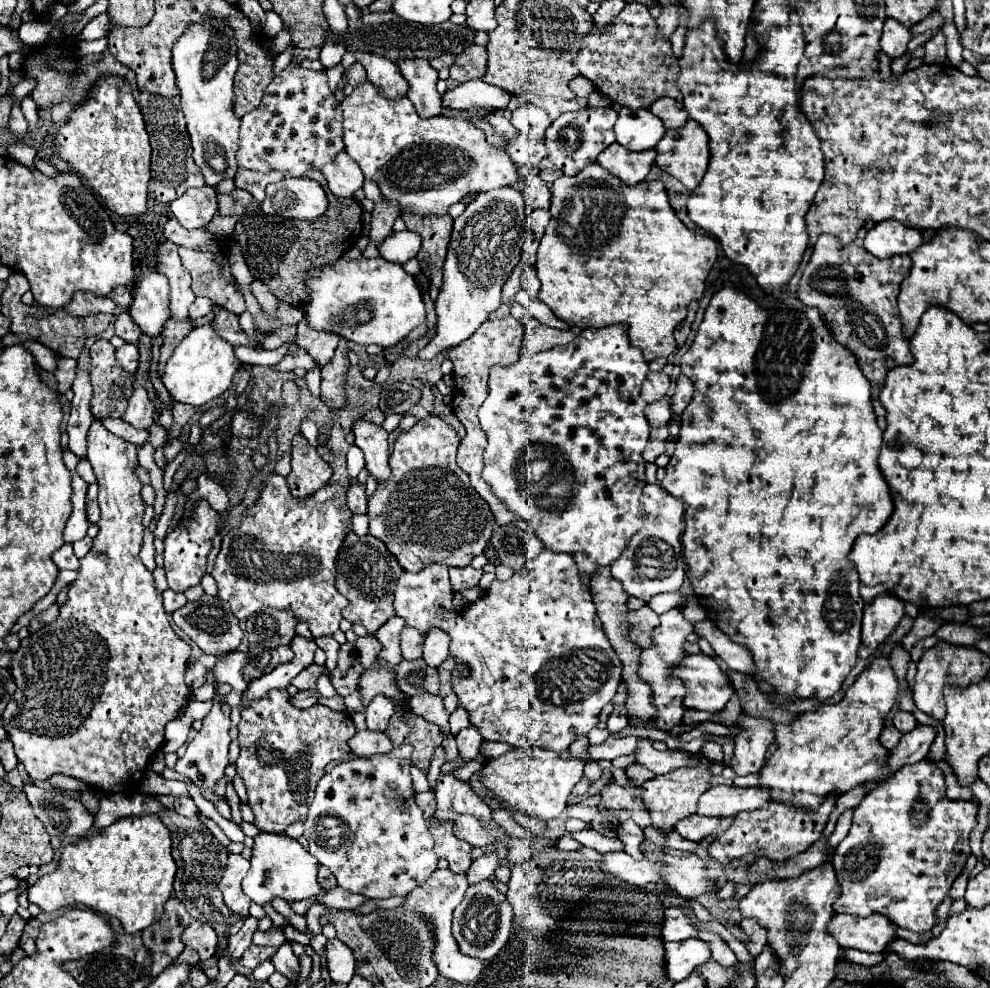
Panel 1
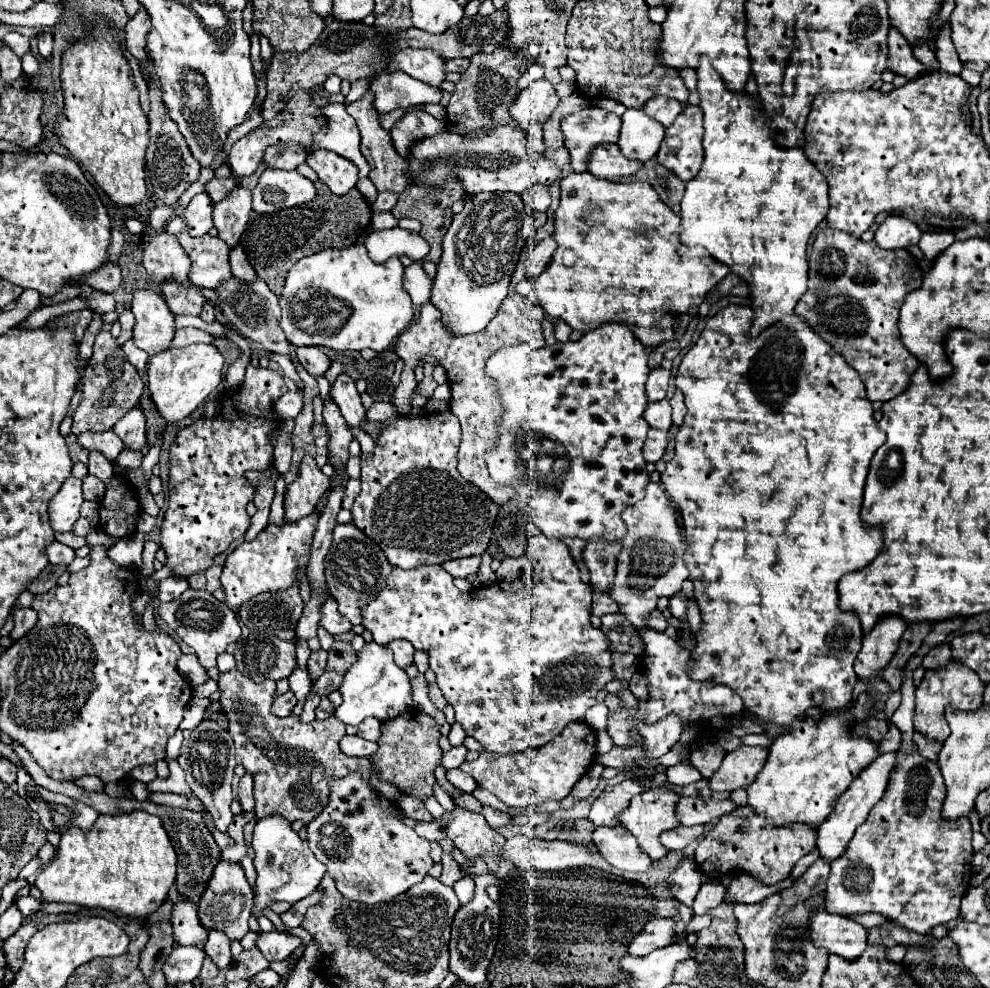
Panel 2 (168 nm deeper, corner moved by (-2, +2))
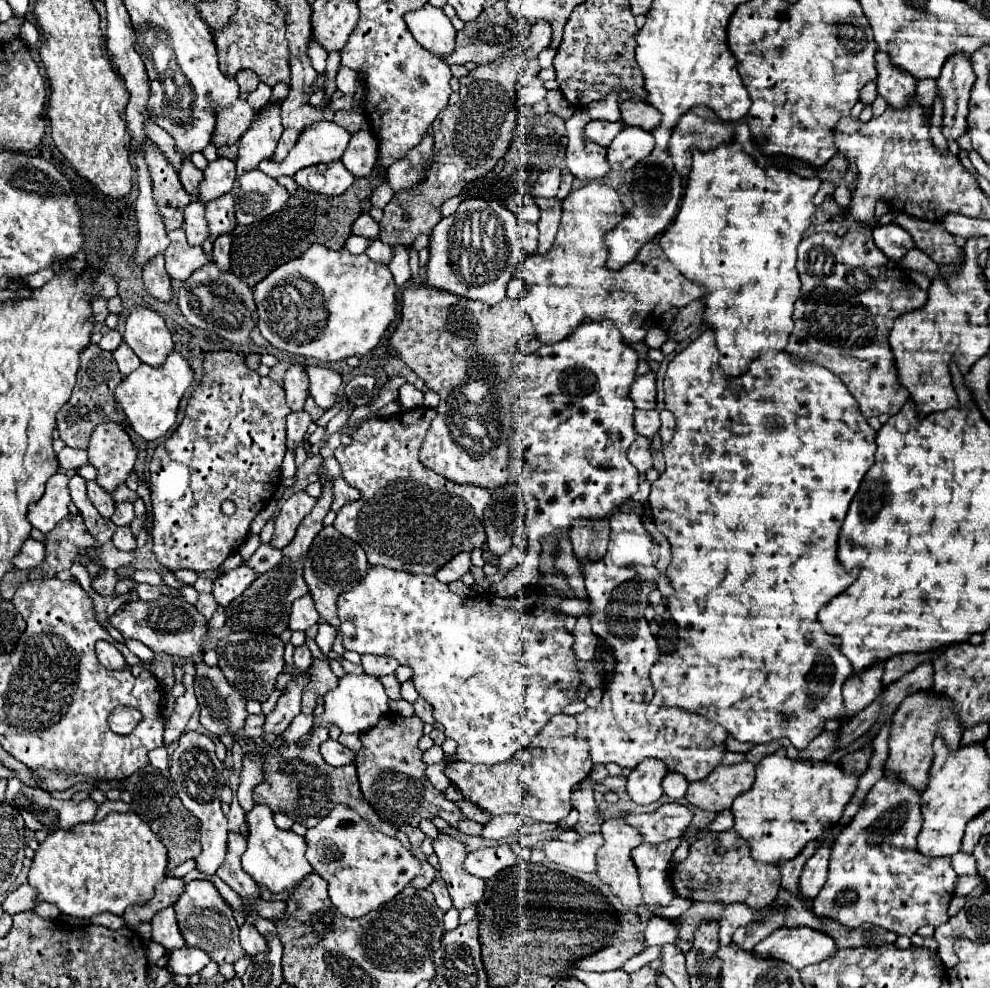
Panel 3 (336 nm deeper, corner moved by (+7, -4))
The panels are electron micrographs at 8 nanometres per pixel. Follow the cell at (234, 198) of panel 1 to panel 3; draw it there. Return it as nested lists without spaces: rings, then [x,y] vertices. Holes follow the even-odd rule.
[[[184,160],[178,174],[180,174],[180,182],[182,182],[184,190],[194,198],[194,194],[196,194],[194,186],[198,186],[198,182],[202,180],[202,170],[198,170],[190,160]]]

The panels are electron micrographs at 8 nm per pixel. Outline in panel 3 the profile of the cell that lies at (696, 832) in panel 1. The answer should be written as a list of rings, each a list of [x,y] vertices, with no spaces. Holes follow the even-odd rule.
[[[680,840],[662,842],[658,846],[640,844],[632,850],[632,862],[640,876],[640,888],[648,904],[668,906],[674,898],[674,890],[670,890],[670,880],[666,878],[668,862],[672,852],[678,848]]]

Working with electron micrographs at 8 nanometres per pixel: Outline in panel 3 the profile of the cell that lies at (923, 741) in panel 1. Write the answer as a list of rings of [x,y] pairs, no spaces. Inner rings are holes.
[[[824,842],[816,854],[804,864],[804,870],[800,874],[800,898],[802,900],[814,900],[818,896],[818,892],[822,890],[824,882],[826,882],[826,874],[828,874],[828,858],[830,858],[830,850],[832,850],[832,842]]]

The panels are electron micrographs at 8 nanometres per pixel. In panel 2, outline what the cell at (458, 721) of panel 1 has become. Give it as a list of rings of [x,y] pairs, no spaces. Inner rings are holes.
[[[455,722],[453,726],[451,726],[451,732],[449,732],[449,742],[451,742],[451,746],[459,746],[463,740],[465,740],[465,728],[459,724],[459,722]]]

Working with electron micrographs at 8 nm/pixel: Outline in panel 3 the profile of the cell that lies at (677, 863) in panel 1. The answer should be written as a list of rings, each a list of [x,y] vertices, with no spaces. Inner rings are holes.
[[[588,834],[574,844],[566,844],[560,840],[550,840],[542,846],[546,858],[554,864],[568,866],[580,872],[596,870],[596,850],[602,846],[602,834]]]

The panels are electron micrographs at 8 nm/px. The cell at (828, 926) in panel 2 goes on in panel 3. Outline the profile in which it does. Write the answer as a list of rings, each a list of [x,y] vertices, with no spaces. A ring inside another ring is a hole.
[[[798,926],[798,928],[778,928],[768,938],[760,940],[754,948],[756,958],[774,958],[790,964],[796,970],[802,970],[808,964],[818,964],[830,954],[836,946],[828,934],[818,930]]]

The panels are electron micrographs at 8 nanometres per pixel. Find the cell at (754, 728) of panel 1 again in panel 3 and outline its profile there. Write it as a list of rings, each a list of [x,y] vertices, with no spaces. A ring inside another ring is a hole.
[[[740,762],[732,766],[720,766],[702,782],[692,782],[686,792],[688,804],[706,810],[722,812],[728,810],[736,796],[750,790],[754,784],[754,764]]]

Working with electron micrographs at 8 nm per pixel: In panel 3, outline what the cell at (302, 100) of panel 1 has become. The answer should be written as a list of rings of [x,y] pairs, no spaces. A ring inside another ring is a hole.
[[[218,158],[210,162],[204,170],[204,178],[198,184],[198,200],[208,204],[224,194],[228,194],[236,180],[236,164],[228,158]]]

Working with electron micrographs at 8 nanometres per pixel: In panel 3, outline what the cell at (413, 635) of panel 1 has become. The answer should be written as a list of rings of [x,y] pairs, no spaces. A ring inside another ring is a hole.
[[[362,656],[362,668],[366,674],[374,674],[374,676],[386,676],[386,674],[394,674],[394,670],[398,668],[398,660],[394,658],[386,658],[386,656]]]

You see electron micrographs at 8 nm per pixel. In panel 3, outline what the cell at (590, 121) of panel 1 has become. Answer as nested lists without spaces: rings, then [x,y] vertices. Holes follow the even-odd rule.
[[[592,120],[586,124],[586,136],[600,144],[610,146],[610,142],[616,138],[616,134],[622,130],[622,122],[606,122],[606,120]]]

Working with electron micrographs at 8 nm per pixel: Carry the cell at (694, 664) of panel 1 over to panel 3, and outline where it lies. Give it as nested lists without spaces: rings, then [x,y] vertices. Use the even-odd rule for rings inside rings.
[[[614,512],[610,518],[610,542],[606,554],[598,562],[590,562],[580,566],[580,574],[586,582],[586,596],[590,600],[590,624],[592,632],[602,638],[616,660],[616,666],[612,670],[612,680],[604,684],[602,688],[602,702],[596,708],[588,708],[582,714],[576,714],[578,730],[576,736],[590,742],[590,760],[594,764],[608,764],[614,762],[622,768],[634,770],[642,760],[656,758],[662,760],[668,768],[668,772],[682,774],[688,782],[704,780],[714,768],[722,764],[724,752],[726,752],[726,730],[718,726],[716,722],[702,722],[702,718],[694,718],[694,714],[686,714],[686,710],[660,710],[656,714],[648,714],[650,698],[654,696],[654,688],[650,686],[650,668],[658,660],[658,644],[656,638],[650,632],[650,626],[644,618],[644,610],[648,606],[648,592],[656,588],[656,580],[660,572],[656,570],[658,560],[658,544],[648,536],[648,532],[642,526],[642,518],[638,514],[626,514],[626,512]]]

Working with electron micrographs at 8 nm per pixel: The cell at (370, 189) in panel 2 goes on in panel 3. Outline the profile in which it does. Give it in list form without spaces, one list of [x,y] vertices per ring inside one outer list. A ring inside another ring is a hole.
[[[358,130],[352,134],[350,144],[342,154],[342,164],[352,172],[356,178],[363,178],[371,174],[378,158],[378,140],[370,130]]]

